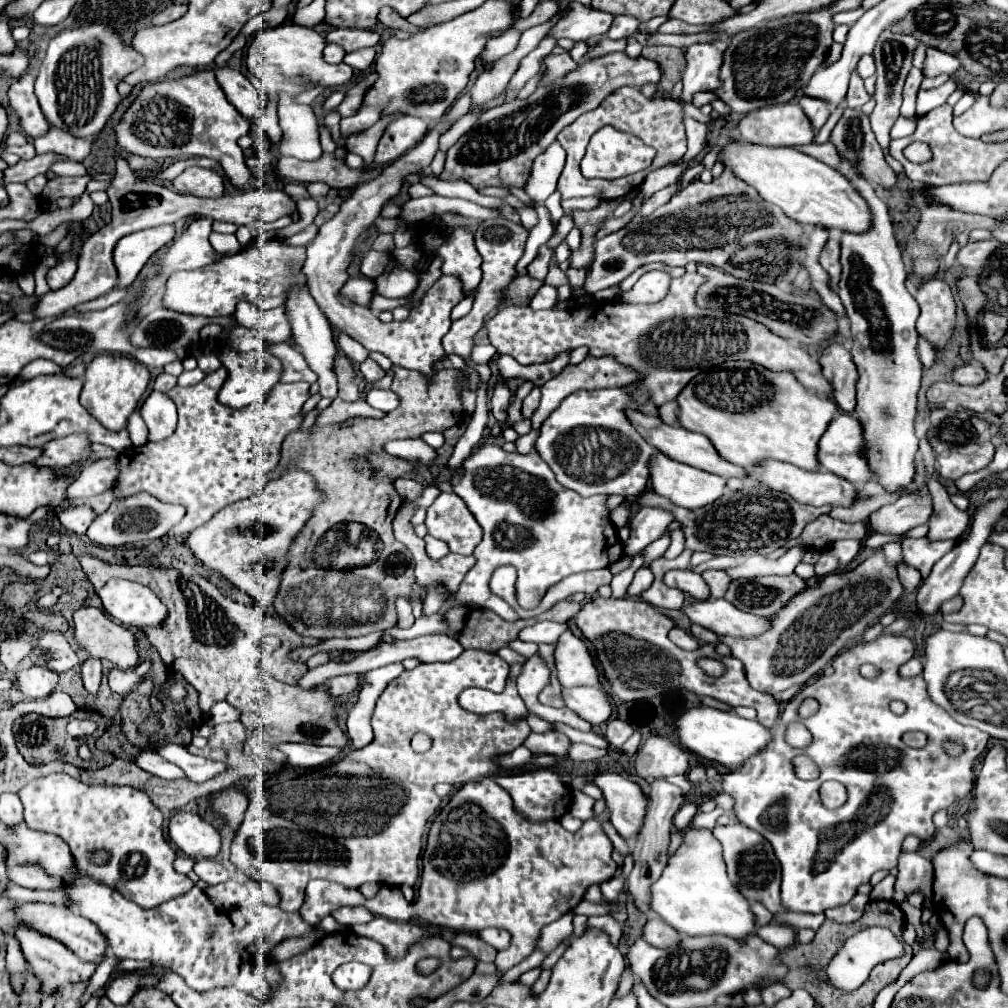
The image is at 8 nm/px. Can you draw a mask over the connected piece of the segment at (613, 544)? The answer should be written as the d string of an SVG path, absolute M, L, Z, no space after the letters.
M478 447L458 469L454 469L450 485L484 529L484 537L474 549L476 565L464 577L458 591L450 595L450 599L434 615L416 619L410 629L390 629L394 639L444 633L458 640L460 632L448 633L446 622L446 611L452 607L478 605L494 611L507 621L516 621L518 616L513 609L489 588L490 575L498 565L510 563L518 569L516 599L520 607L534 609L548 587L560 583L564 577L590 569L602 569L622 557L622 543L610 523L610 511L606 511L606 495L580 497L574 491L566 491L554 479L550 467L546 467L534 451L518 455L506 453L500 447Z

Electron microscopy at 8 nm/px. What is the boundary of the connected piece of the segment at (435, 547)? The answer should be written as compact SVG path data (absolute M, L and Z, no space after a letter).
M426 535L424 541L426 541L426 553L428 553L430 559L442 559L442 557L446 557L450 553L446 543L442 543L442 541L438 541L438 539L430 537L430 535Z

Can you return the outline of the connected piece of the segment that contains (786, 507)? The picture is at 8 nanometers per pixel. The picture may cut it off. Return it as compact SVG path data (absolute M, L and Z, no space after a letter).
M744 483L740 491L724 491L724 495L716 503L698 509L678 507L656 495L654 491L644 491L632 503L638 507L658 507L670 511L674 519L682 525L686 549L708 551L712 555L730 555L736 559L748 559L752 555L770 555L772 551L784 547L788 541L796 539L806 527L806 523L810 523L822 513L830 513L832 509L832 505L800 505L786 493L772 491L754 483Z

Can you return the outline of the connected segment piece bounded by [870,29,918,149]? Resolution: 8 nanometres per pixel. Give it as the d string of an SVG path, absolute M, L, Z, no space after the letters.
M884 29L878 37L878 43L876 43L874 53L872 53L874 59L876 59L876 77L878 77L878 81L876 81L876 93L874 93L876 107L870 113L870 123L872 123L872 131L874 131L882 149L888 149L890 127L894 125L896 117L900 115L902 87L904 87L906 75L912 67L912 57L914 57L916 45L918 45L918 41L912 35L898 35L898 33L892 33L890 29Z

